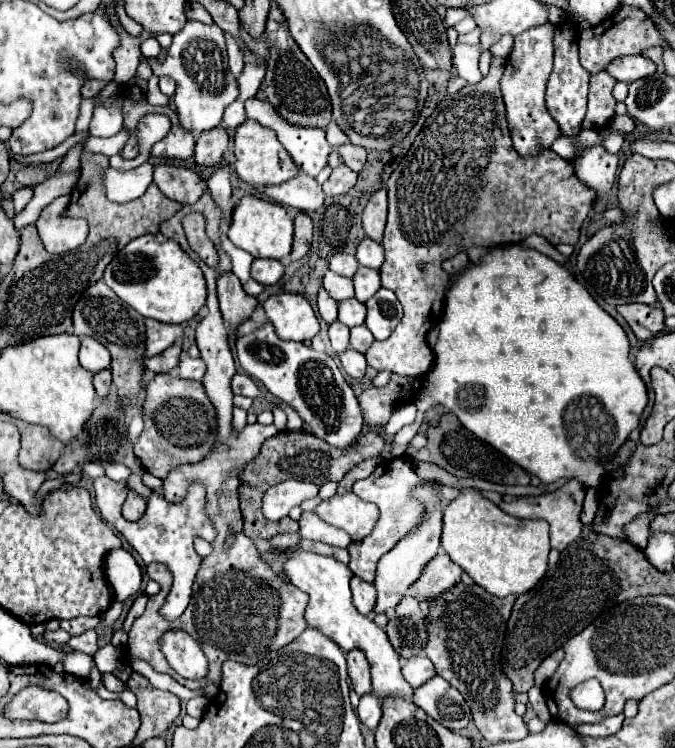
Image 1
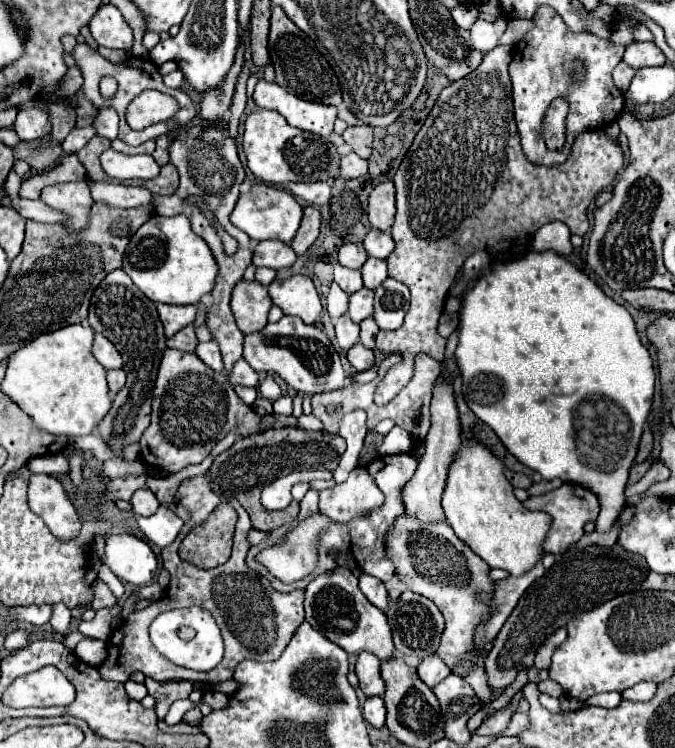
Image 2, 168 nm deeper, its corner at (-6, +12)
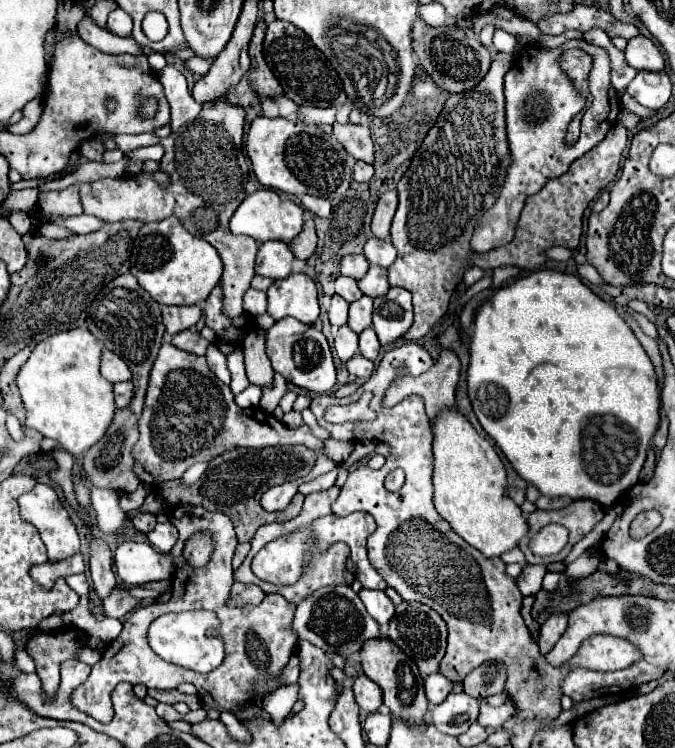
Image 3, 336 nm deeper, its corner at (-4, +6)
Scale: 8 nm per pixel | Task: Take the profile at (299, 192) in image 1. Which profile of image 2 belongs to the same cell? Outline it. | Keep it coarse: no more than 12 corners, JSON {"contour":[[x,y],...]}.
{"contour":[[290,182],[288,190],[320,206],[330,200],[328,182]]}

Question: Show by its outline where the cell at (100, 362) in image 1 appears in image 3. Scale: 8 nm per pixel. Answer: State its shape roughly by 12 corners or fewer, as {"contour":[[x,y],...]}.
{"contour":[[110,350],[102,354],[102,376],[112,384],[132,380],[128,364]]}

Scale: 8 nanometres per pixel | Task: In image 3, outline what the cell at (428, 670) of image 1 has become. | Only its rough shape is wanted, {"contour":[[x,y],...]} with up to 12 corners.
{"contour":[[440,672],[424,680],[430,704],[444,702],[452,682]]}

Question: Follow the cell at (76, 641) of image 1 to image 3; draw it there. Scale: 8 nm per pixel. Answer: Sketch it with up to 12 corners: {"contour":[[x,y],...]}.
{"contour":[[114,586],[104,600],[104,614],[122,618],[140,600]]}

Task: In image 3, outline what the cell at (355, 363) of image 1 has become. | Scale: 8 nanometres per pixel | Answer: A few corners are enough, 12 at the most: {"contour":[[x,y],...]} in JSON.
{"contour":[[362,354],[346,362],[350,376],[368,380],[374,364]]}

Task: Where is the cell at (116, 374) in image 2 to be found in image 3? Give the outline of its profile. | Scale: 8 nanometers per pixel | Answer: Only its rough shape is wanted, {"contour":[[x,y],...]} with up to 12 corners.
{"contour":[[132,382],[114,384],[116,406],[128,406],[134,396]]}

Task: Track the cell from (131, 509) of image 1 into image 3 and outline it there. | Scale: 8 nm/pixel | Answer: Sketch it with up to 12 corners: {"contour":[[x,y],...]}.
{"contour":[[140,514],[132,518],[138,532],[148,532],[156,526],[154,514]]}

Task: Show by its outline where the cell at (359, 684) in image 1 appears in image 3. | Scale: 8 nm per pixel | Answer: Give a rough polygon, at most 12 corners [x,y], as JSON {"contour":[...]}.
{"contour":[[364,674],[354,680],[354,698],[364,712],[382,706],[382,690]]}

